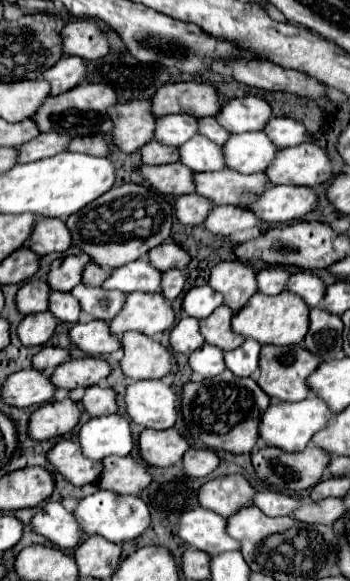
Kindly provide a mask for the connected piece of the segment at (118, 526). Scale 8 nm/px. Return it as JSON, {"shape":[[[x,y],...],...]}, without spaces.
{"shape":[[[99,490],[91,496],[85,496],[73,514],[85,534],[99,534],[115,544],[135,540],[151,526],[149,508],[139,496],[123,496],[123,494],[113,494],[109,490]]]}

